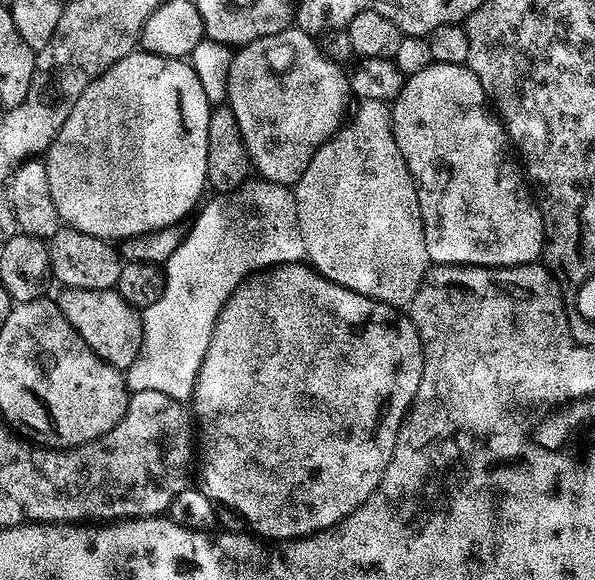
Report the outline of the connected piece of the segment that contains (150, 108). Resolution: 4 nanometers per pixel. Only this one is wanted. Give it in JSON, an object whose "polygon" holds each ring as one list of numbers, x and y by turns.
{"polygon":[[142,50,130,52,125,58,121,58,121,62,105,70,105,74,101,74,101,78,94,80,85,90,85,94,77,98,77,106,73,106,69,118,65,118,65,126,61,126,57,138,45,152,50,193,53,194,60,221,66,227,76,228,85,234,93,234,97,238,112,242,124,240,133,234,145,234,149,230,161,230,165,226,186,221,200,207,204,199,203,192,208,191,207,155,209,154,209,114,212,107,213,105,205,96,205,91,201,88,200,79,194,73,193,66,186,59,165,58,161,54,149,54]]}

